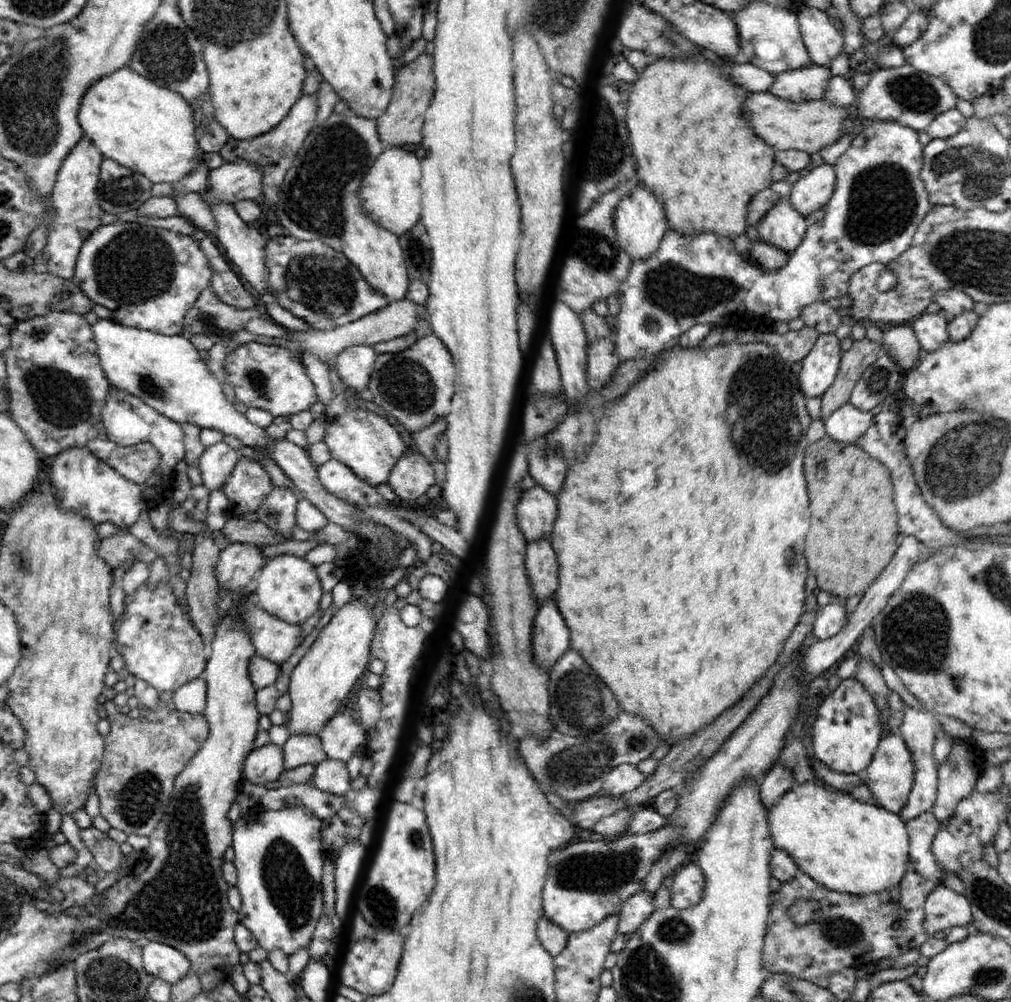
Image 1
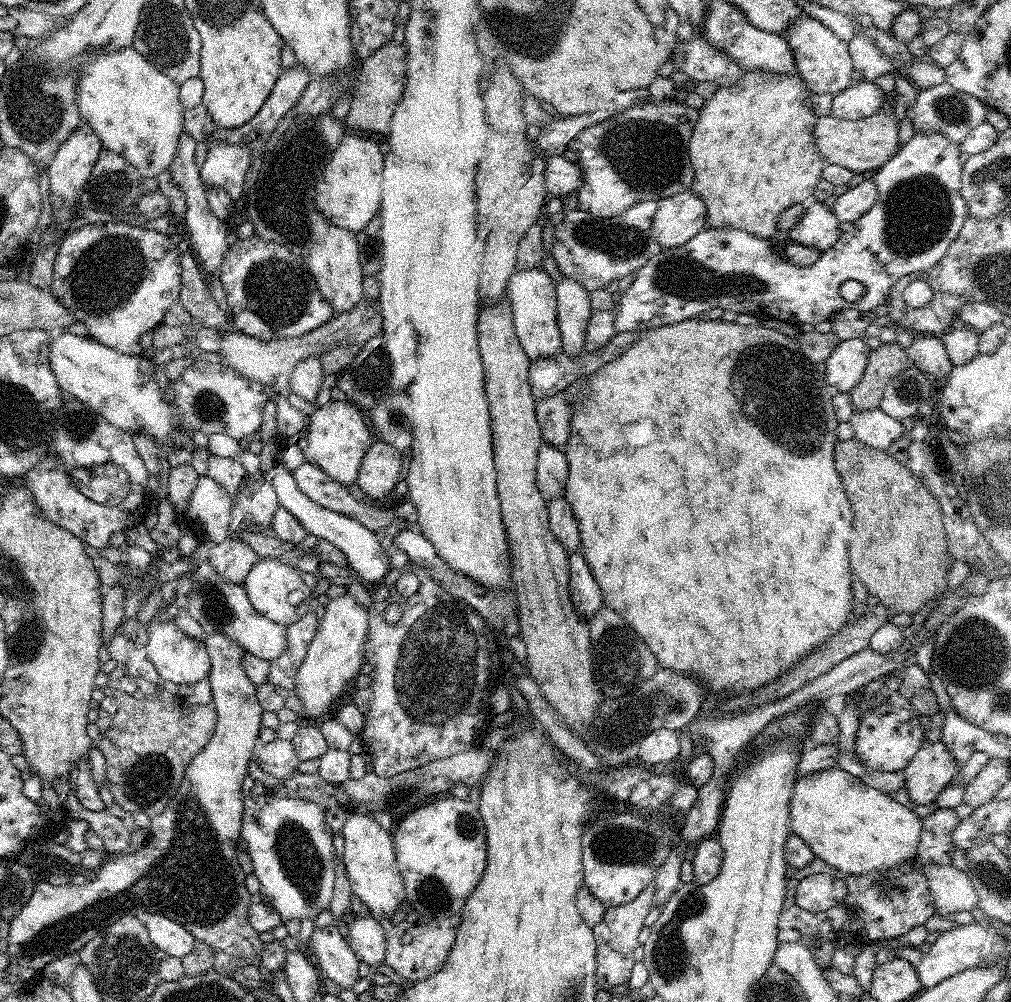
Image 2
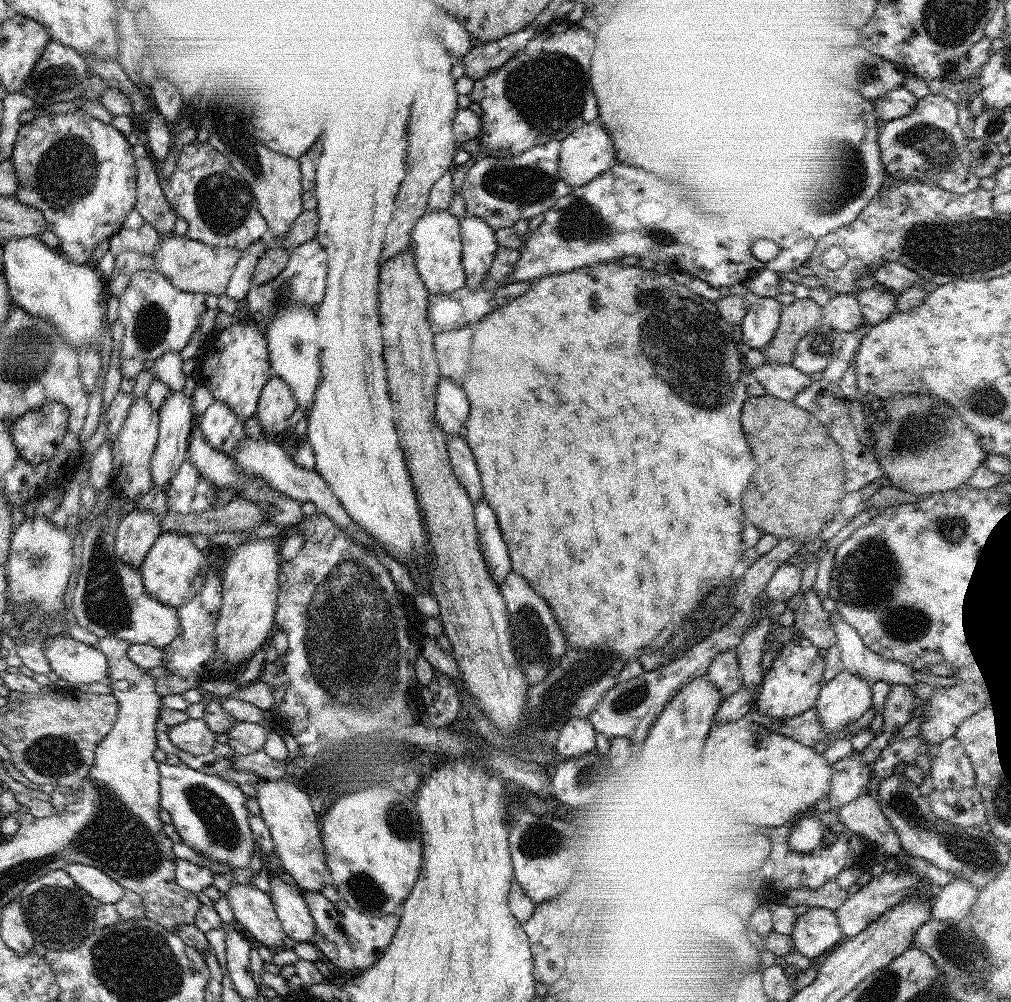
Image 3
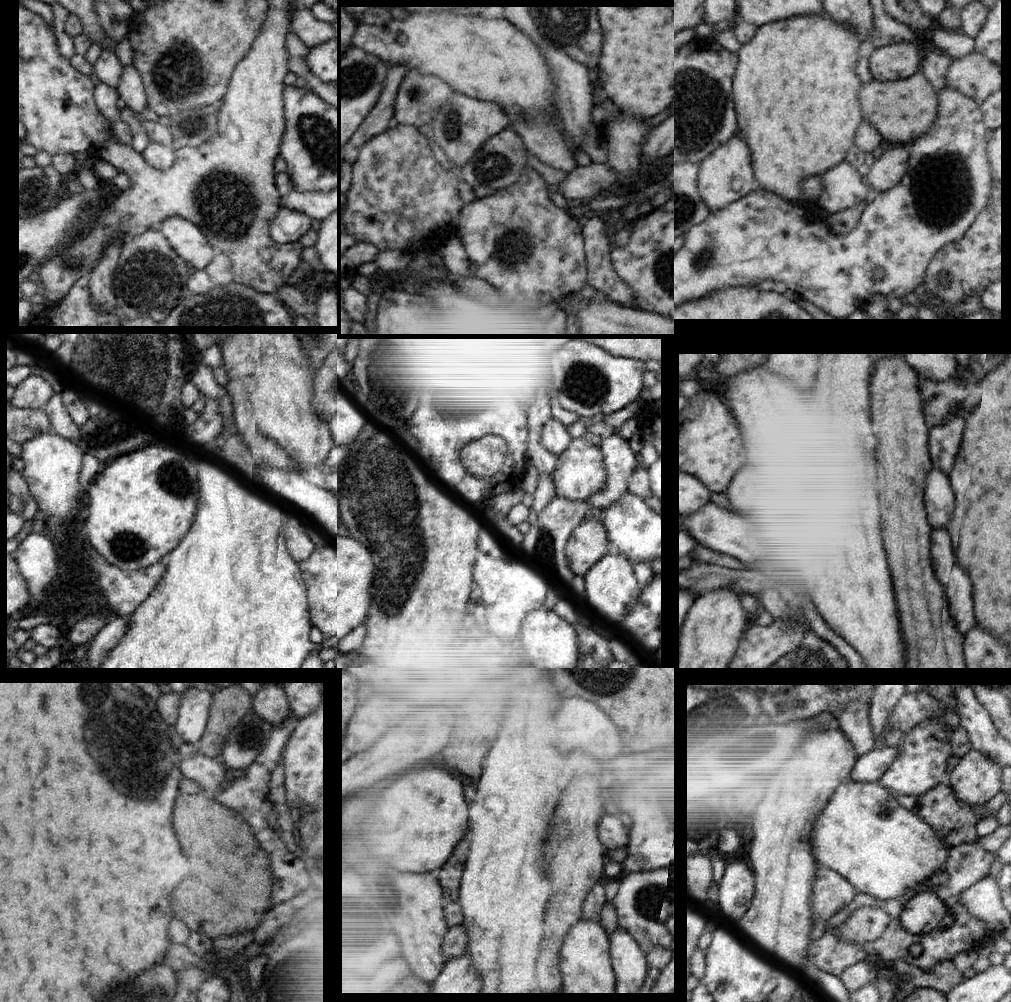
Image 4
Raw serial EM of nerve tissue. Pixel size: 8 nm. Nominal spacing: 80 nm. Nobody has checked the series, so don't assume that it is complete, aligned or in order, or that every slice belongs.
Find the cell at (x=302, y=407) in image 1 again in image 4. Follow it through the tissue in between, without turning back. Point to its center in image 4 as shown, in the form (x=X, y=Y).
(x=588, y=381)

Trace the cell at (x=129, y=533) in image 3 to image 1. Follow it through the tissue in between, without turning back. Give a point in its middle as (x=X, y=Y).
(x=237, y=565)

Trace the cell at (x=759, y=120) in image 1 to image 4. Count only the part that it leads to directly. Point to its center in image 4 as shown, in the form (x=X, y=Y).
(x=901, y=111)

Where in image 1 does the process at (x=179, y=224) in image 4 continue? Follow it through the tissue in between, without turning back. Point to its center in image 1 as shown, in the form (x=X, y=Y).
(x=164, y=963)

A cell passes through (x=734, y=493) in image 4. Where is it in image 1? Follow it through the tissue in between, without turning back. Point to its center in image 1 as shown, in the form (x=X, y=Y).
(x=414, y=475)

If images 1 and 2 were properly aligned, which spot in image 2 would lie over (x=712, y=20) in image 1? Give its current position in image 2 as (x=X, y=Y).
(x=778, y=52)

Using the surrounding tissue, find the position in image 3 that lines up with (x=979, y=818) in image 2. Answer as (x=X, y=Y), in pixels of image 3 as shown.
(x=893, y=752)

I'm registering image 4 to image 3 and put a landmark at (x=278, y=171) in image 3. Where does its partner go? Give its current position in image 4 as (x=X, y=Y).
(x=415, y=888)

